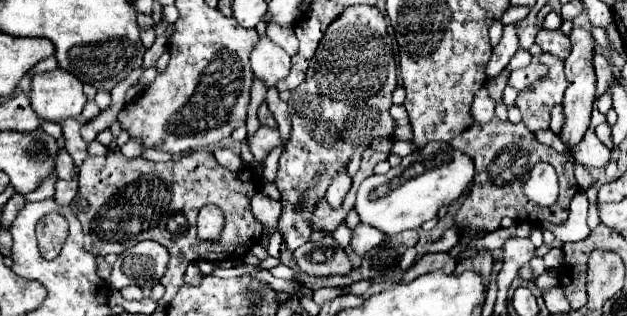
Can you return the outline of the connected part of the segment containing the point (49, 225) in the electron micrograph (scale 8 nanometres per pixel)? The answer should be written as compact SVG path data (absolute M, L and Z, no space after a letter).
M58 212L40 218L40 222L36 224L36 236L38 236L38 250L42 258L52 260L60 254L66 240L66 232L68 232L66 220Z

